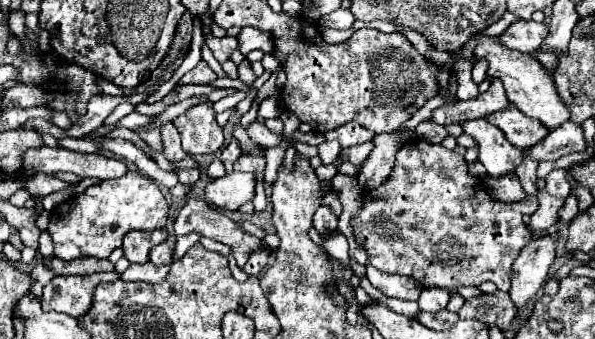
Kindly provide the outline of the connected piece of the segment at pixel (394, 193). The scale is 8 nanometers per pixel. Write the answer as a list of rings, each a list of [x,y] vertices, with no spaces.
[[[422,139],[406,143],[398,155],[390,177],[374,191],[364,193],[364,207],[352,219],[356,241],[366,247],[368,261],[384,271],[398,273],[416,279],[424,287],[440,287],[450,295],[458,293],[458,287],[492,281],[500,291],[510,289],[510,269],[520,249],[528,245],[532,233],[524,225],[524,215],[532,215],[538,209],[536,197],[526,197],[516,203],[502,203],[490,197],[486,189],[480,189],[478,181],[468,173],[464,159],[466,149],[446,149],[440,143],[428,143]]]

